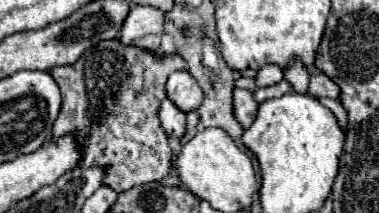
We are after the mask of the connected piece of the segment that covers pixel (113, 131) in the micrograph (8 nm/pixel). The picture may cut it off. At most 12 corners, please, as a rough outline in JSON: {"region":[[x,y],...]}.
{"region":[[120,39],[48,71],[52,137],[122,193],[170,177],[158,109],[184,69]]}

